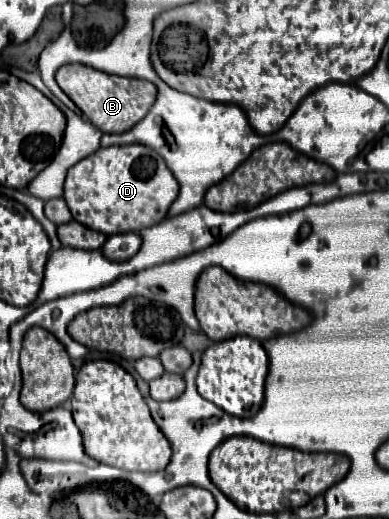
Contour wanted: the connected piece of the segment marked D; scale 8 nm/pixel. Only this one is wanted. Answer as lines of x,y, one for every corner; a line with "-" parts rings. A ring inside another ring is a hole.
123,144
99,148
69,168
65,178
65,202
73,220
97,232
121,234
139,232
161,222
179,194
179,184
165,160
149,146

